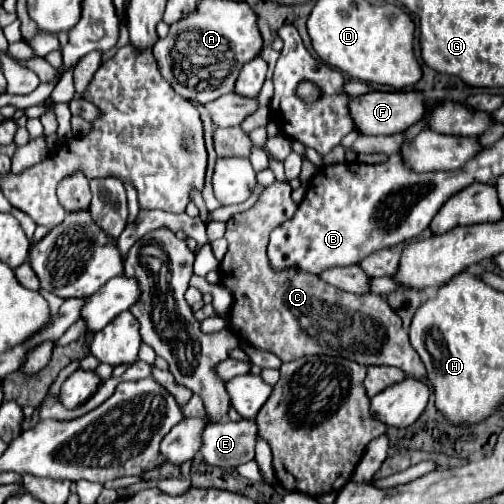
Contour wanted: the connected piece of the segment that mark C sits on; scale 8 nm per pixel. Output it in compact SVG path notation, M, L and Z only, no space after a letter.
M276 180L272 186L268 186L258 202L240 214L234 214L226 222L226 240L228 240L228 252L224 260L218 266L220 284L226 286L234 298L232 308L228 312L230 332L234 332L242 342L276 354L282 362L292 362L296 358L302 358L306 354L342 354L344 358L372 366L372 364L386 364L402 368L406 374L426 378L426 366L422 364L418 352L410 346L408 334L402 328L400 316L388 306L388 302L378 294L352 294L346 290L338 290L330 286L328 282L322 282L318 276L308 274L304 270L296 270L294 266L286 270L274 270L268 262L266 246L270 232L280 226L282 222L290 220L296 212L296 204L290 198L290 184Z

